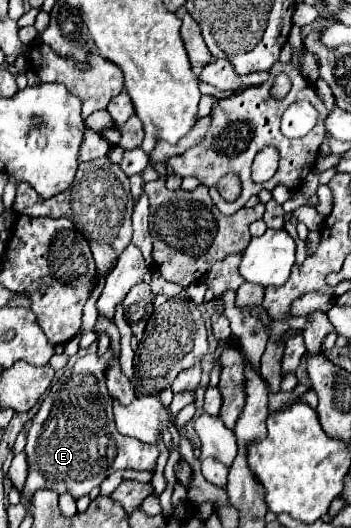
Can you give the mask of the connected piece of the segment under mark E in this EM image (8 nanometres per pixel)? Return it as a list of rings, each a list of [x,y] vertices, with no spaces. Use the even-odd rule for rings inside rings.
[[[111,351],[105,355],[85,355],[59,377],[49,389],[37,415],[31,421],[27,435],[29,477],[25,495],[31,499],[37,489],[55,489],[57,493],[71,493],[75,499],[89,495],[105,477],[119,469],[155,471],[157,447],[125,437],[117,431],[113,421],[113,399],[105,387],[103,369],[111,361]]]

